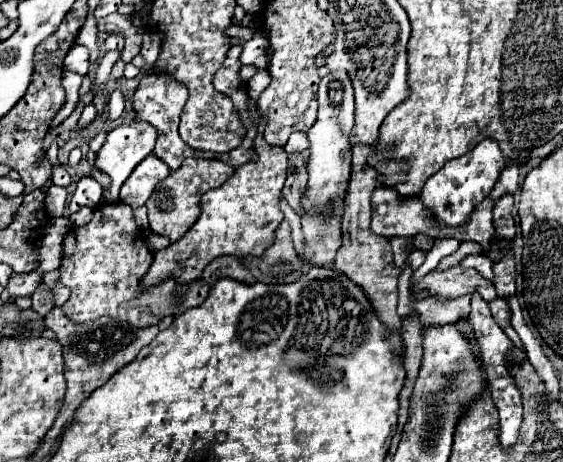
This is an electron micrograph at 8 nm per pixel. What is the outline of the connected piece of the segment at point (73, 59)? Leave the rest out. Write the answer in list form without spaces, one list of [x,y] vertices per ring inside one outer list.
[[[74,44],[63,61],[63,69],[85,75],[90,66],[89,56],[89,51],[86,47]]]

